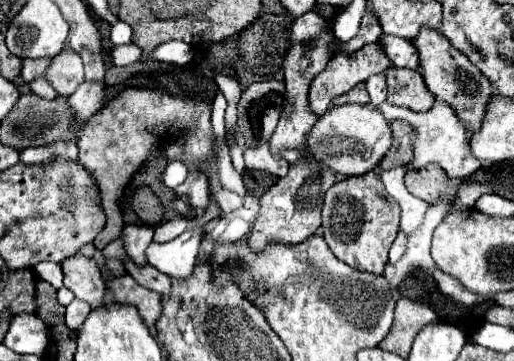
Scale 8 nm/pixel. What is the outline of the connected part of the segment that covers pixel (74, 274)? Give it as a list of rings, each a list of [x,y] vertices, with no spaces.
[[[71,256],[61,262],[61,268],[65,274],[65,286],[71,288],[79,300],[89,302],[93,310],[105,304],[105,282],[95,260]]]

